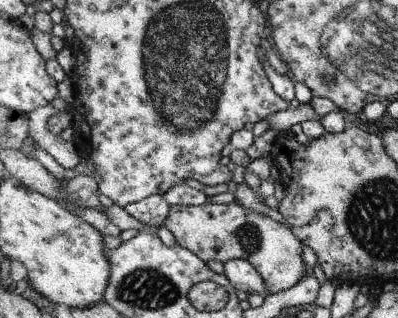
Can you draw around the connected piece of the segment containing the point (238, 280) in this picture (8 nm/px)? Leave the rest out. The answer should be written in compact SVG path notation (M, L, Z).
M232 259L224 264L224 276L228 277L237 290L244 290L248 294L270 295L263 276L254 268L250 261Z

